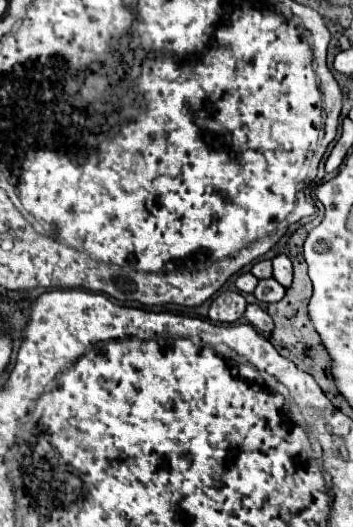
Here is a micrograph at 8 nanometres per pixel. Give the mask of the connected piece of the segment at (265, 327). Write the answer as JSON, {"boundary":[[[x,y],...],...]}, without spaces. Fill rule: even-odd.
{"boundary":[[[249,304],[245,310],[245,318],[249,320],[249,324],[253,328],[257,328],[259,332],[271,332],[273,330],[273,320],[271,316],[257,304]]]}

